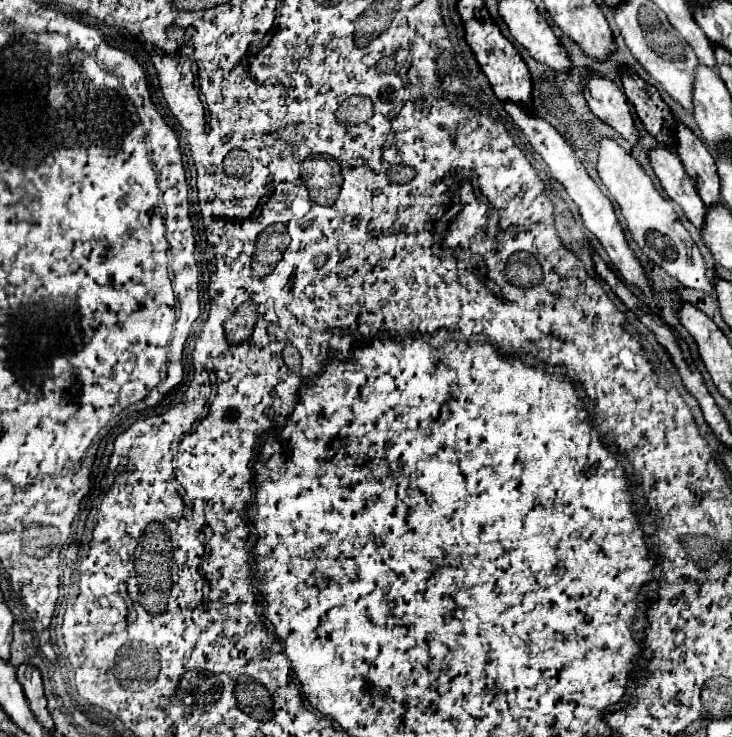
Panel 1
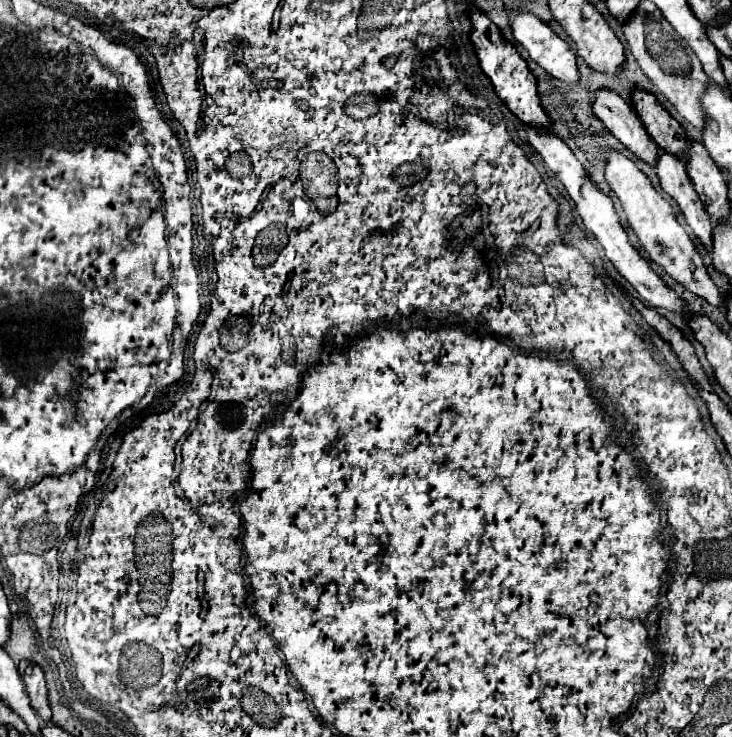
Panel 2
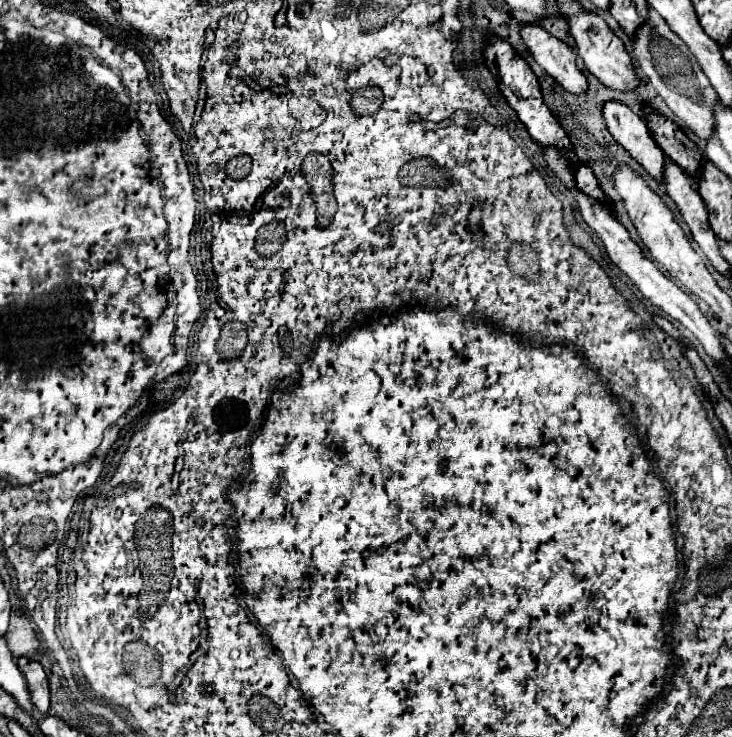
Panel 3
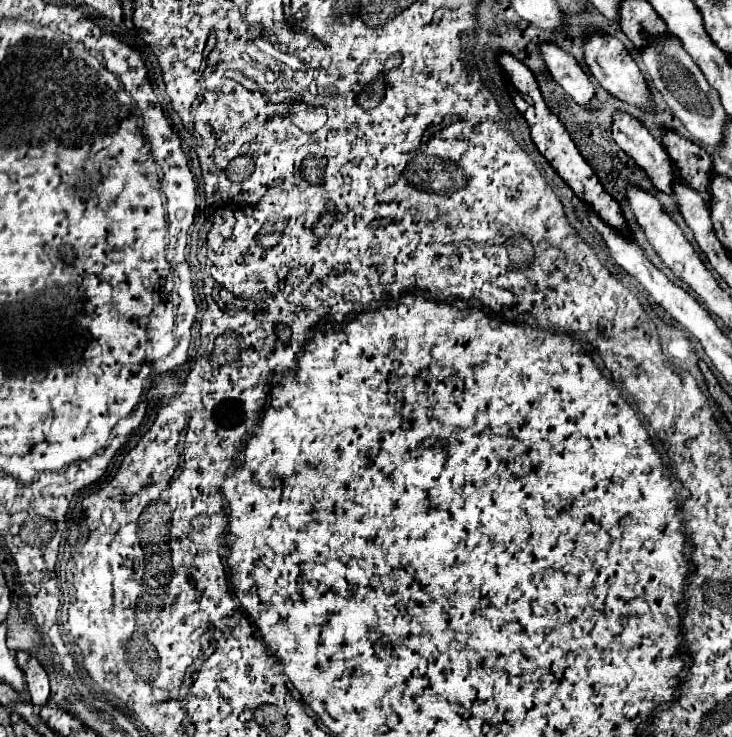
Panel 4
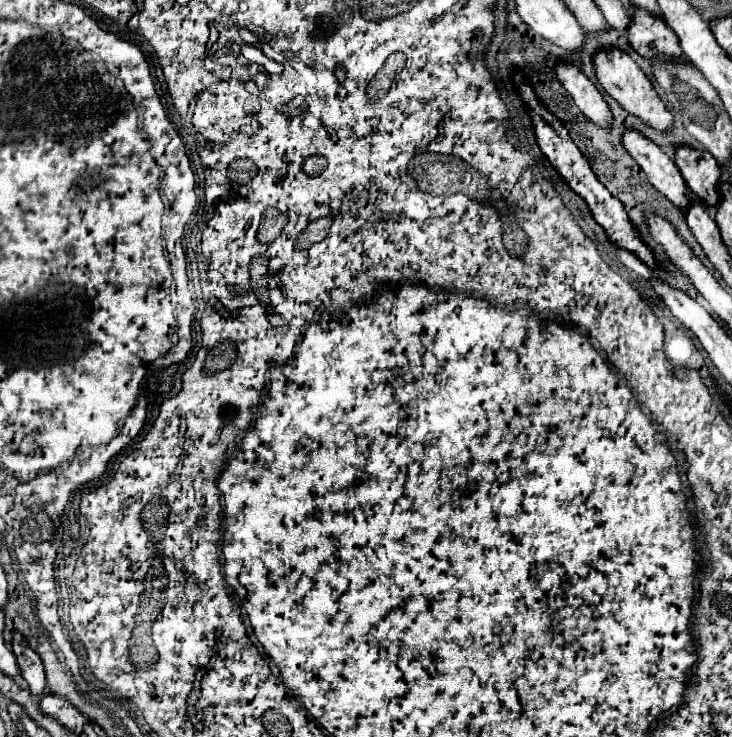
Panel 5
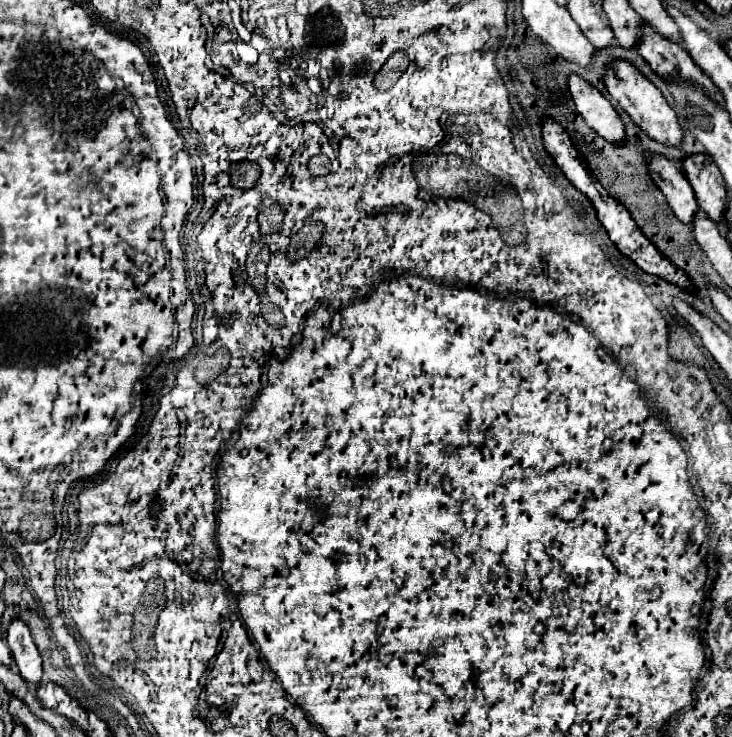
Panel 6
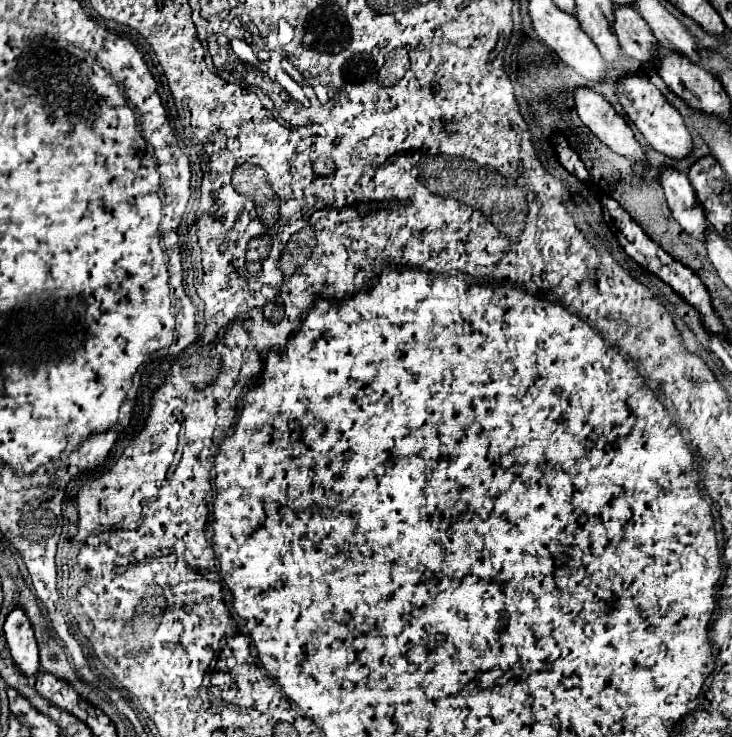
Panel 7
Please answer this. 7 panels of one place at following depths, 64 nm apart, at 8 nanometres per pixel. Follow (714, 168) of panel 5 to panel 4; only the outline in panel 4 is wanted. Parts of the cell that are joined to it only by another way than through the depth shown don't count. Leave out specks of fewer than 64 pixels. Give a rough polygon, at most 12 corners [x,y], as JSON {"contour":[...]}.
{"contour":[[664,128],[662,144],[678,174],[708,190],[712,158],[698,144]]}

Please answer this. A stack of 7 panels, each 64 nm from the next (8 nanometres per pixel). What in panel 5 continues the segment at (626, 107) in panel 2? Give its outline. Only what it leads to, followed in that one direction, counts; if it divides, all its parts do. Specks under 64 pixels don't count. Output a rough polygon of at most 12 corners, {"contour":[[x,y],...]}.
{"contour":[[626,126],[624,150],[650,184],[686,210],[690,190],[674,160],[640,130]]}

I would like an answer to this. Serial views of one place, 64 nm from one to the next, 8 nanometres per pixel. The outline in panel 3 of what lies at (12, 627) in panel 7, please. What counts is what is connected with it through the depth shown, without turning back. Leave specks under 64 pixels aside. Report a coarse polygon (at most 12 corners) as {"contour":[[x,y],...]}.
{"contour":[[18,660],[32,704],[46,716],[50,692],[40,662]]}

